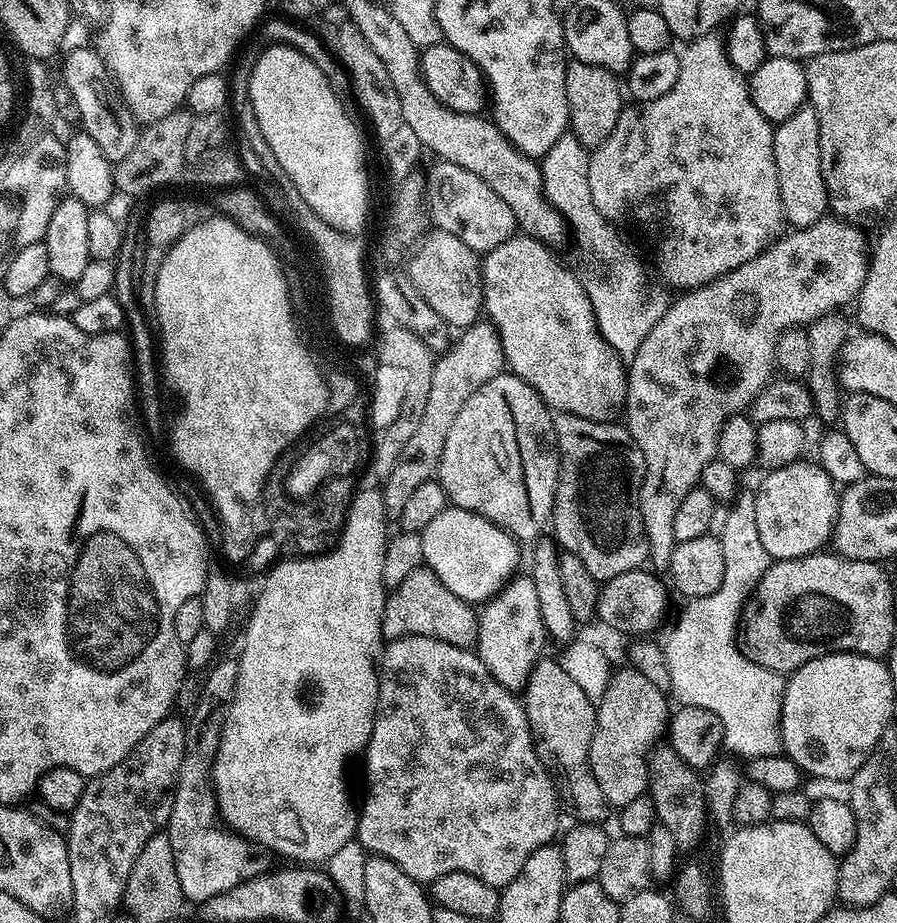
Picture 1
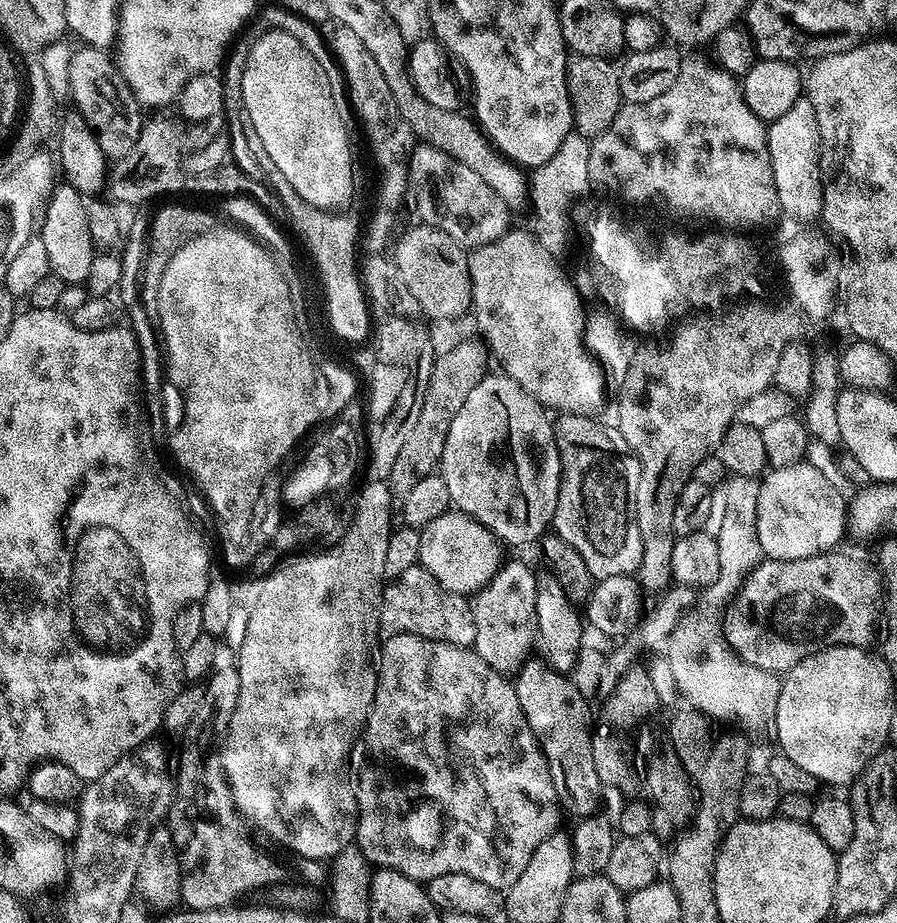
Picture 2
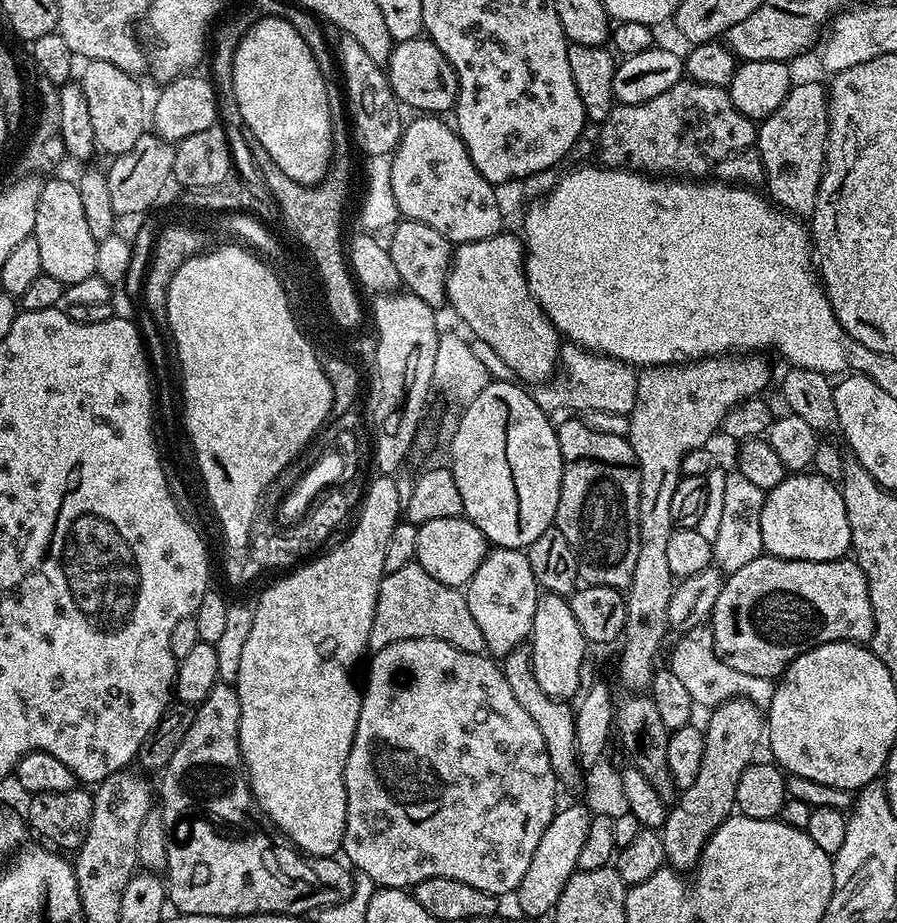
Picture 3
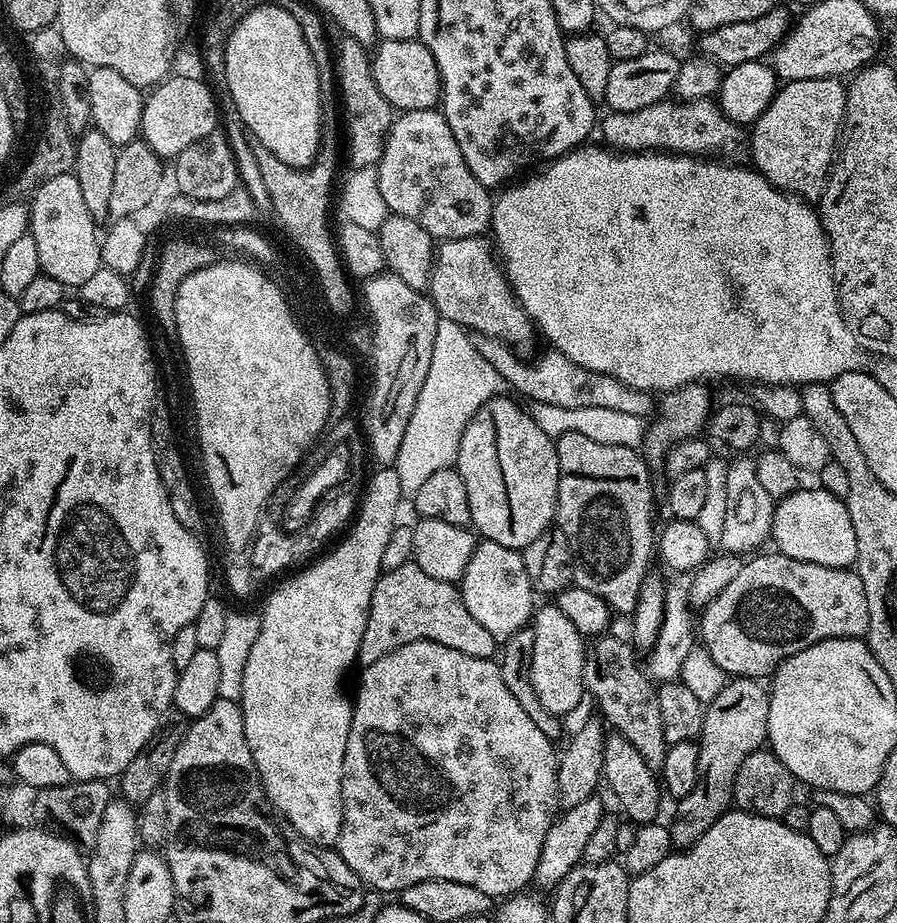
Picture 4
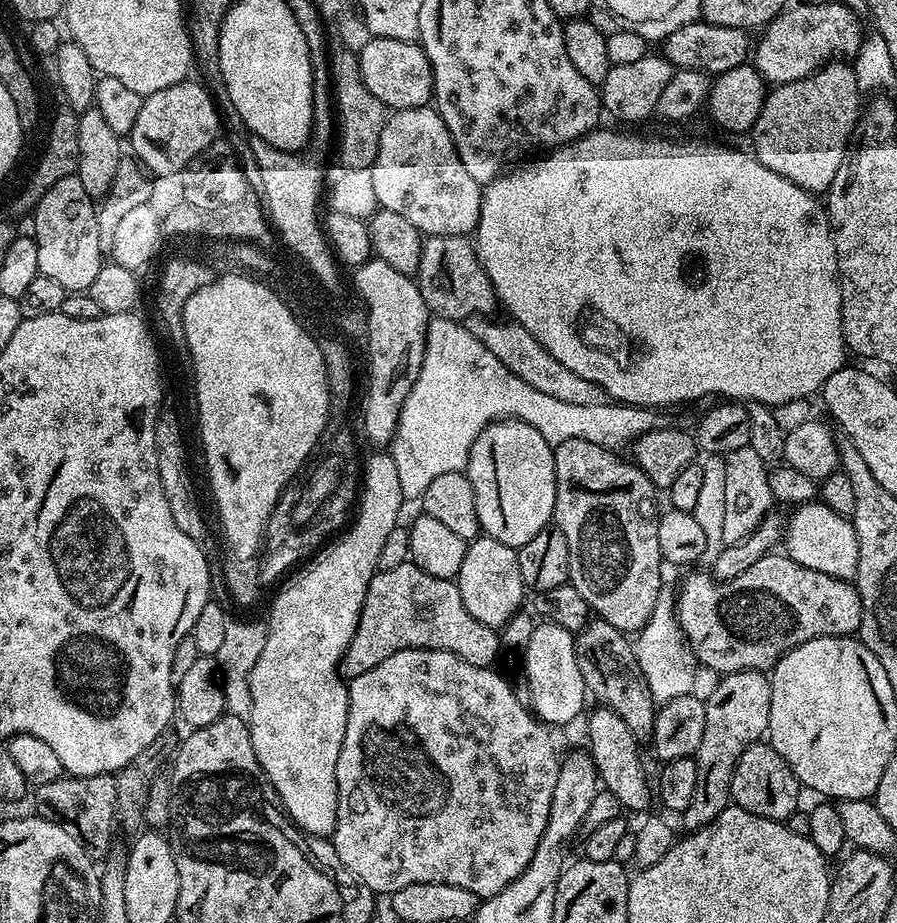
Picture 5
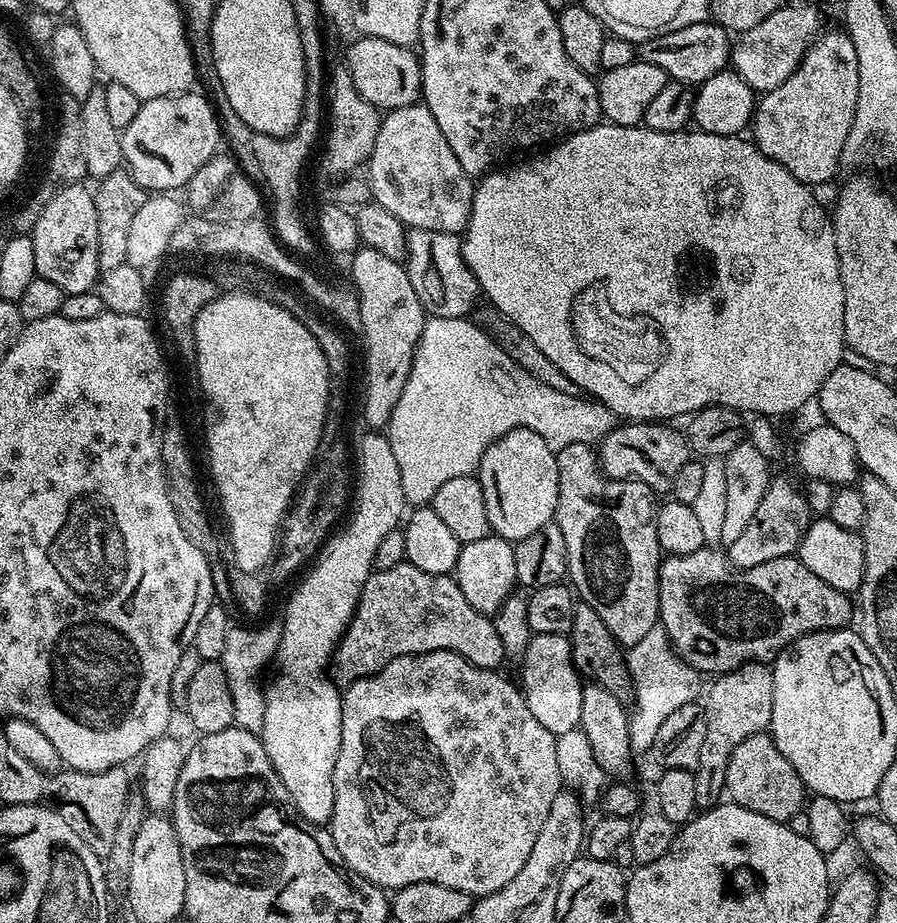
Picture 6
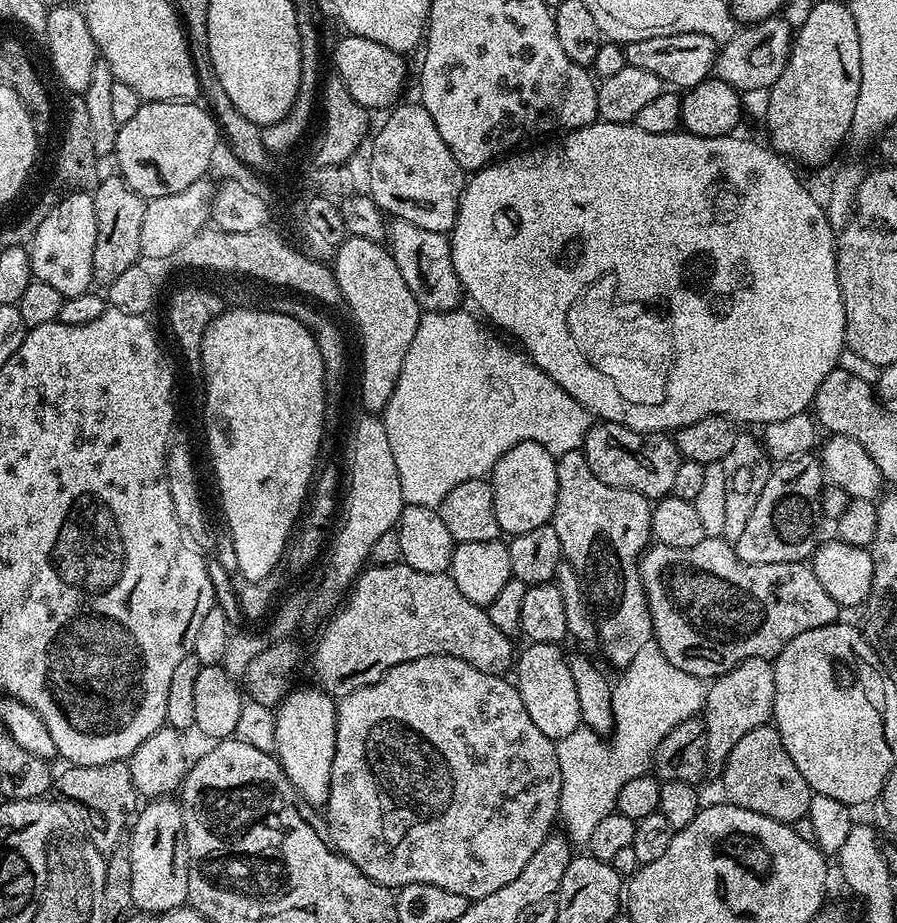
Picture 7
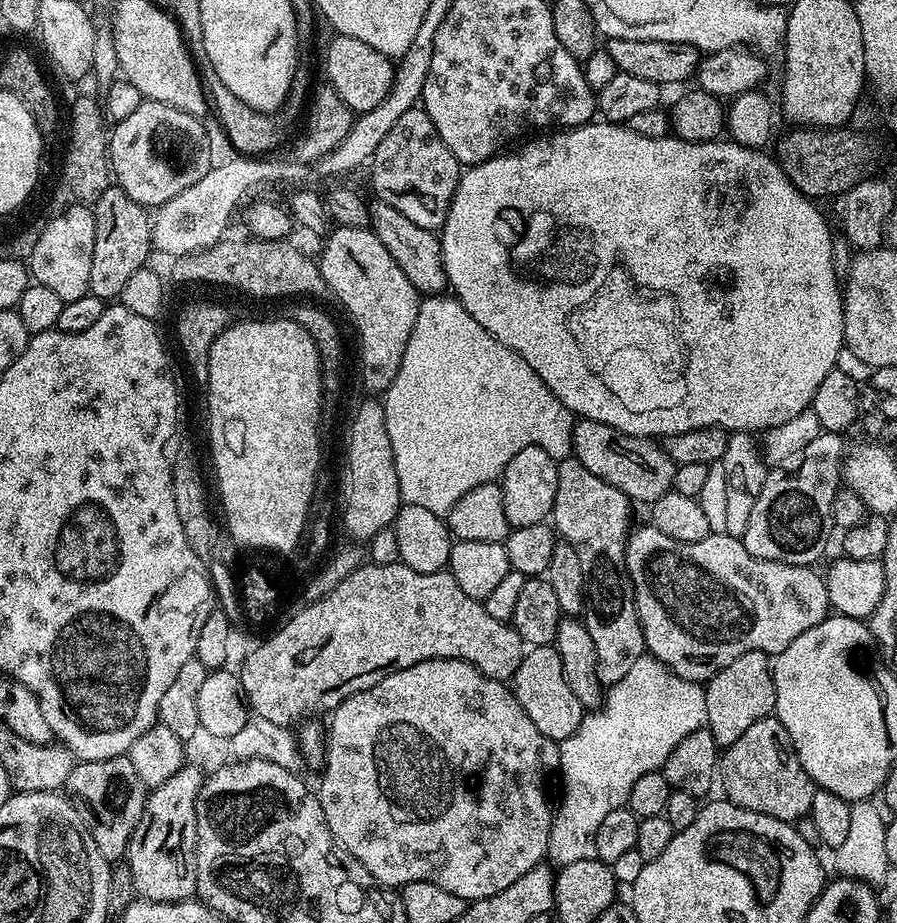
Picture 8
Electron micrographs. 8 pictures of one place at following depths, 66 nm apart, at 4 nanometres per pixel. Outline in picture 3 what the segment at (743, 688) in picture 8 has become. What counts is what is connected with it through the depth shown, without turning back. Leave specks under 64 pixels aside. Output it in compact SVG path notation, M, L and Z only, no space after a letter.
M735 696L733 700L717 704L709 716L712 717L708 720L708 728L703 729L704 749L698 779L694 781L694 786L679 793L680 801L678 796L675 803L667 809L665 822L659 829L664 843L664 855L676 870L695 869L700 852L714 830L718 830L721 822L733 815L738 778L742 778L742 770L746 770L757 759L756 743L759 740L761 743L766 736L765 713L744 696Z

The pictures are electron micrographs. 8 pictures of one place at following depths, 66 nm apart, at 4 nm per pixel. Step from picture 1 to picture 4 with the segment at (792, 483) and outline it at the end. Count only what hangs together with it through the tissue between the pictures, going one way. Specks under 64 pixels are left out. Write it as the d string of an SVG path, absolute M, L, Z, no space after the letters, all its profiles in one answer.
M801 486L788 496L783 496L773 510L771 539L784 556L802 562L814 562L831 568L852 568L856 563L858 542L854 538L854 526L841 497L821 486Z

